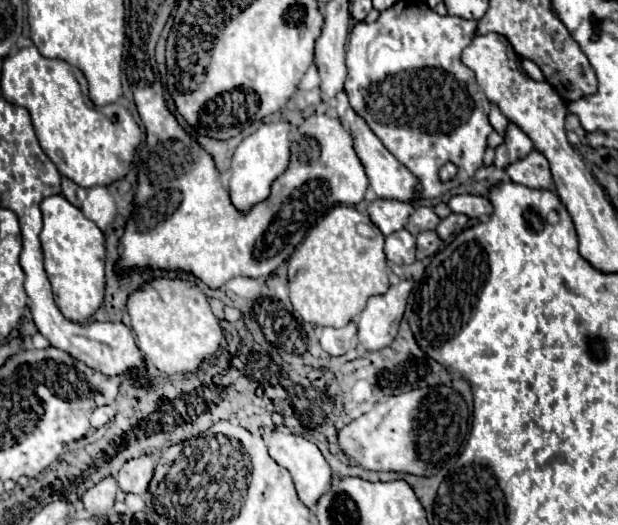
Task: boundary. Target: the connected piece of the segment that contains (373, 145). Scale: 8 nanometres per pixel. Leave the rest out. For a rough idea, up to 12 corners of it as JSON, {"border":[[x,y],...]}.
{"border":[[354,116],[354,150],[378,198],[420,198],[416,178]]}

